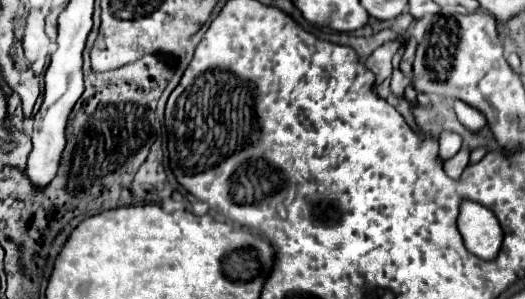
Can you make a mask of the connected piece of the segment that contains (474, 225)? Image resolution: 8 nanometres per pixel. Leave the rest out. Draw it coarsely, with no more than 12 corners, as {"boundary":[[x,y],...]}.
{"boundary":[[465,200],[457,228],[473,256],[493,260],[504,233],[493,212]]}

